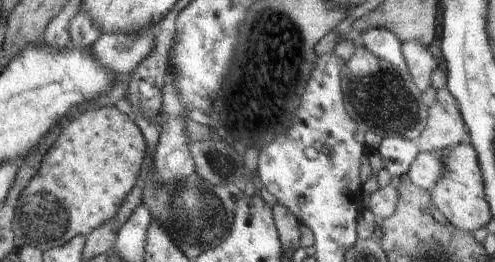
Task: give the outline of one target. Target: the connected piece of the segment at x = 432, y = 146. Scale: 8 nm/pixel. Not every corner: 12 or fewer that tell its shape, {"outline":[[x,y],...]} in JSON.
{"outline":[[441,88],[428,107],[418,150],[458,146],[465,134],[456,99]]}

